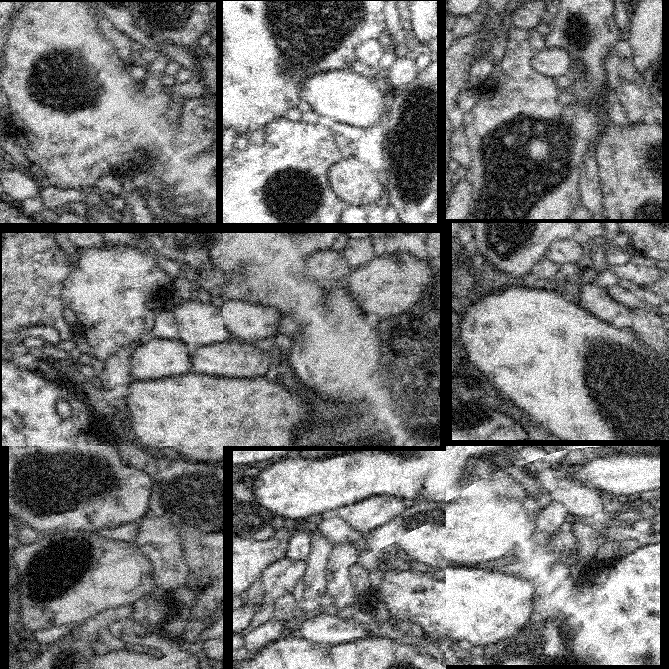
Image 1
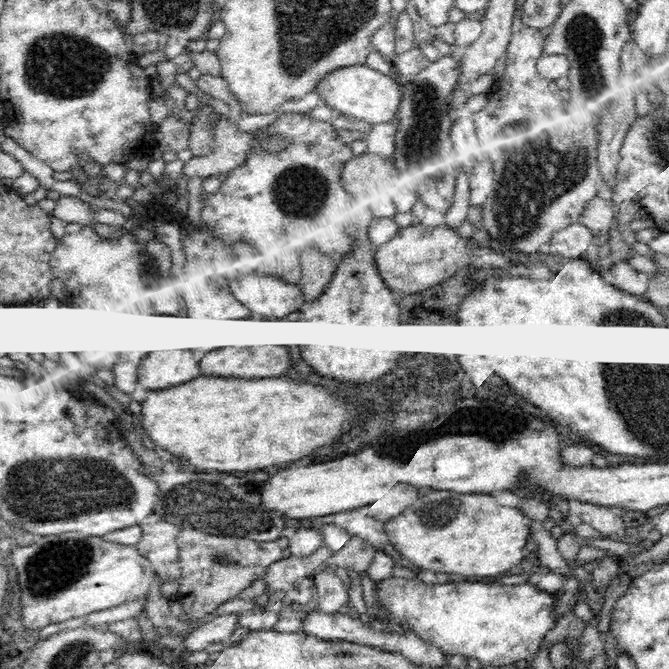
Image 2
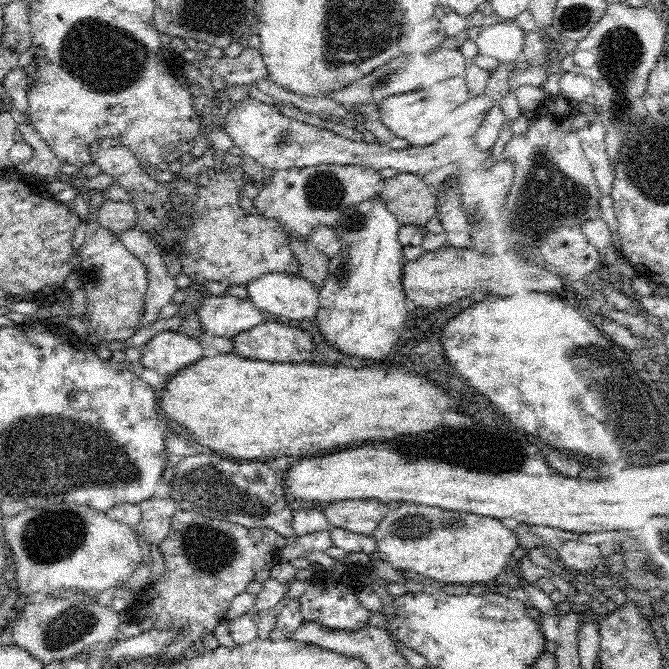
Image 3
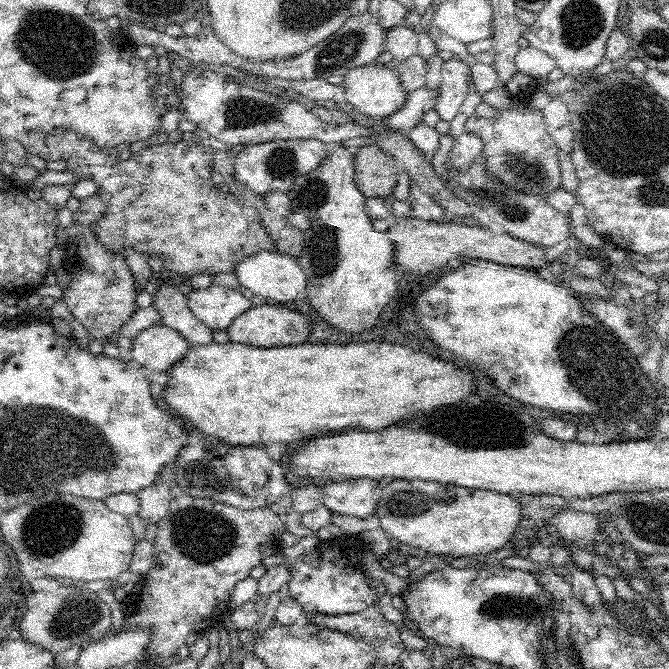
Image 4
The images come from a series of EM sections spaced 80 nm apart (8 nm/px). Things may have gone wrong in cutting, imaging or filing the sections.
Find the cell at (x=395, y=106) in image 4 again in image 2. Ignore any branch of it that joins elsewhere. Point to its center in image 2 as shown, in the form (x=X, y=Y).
(x=360, y=92)

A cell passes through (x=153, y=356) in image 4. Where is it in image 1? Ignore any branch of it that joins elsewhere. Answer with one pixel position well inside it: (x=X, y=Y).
(x=156, y=358)

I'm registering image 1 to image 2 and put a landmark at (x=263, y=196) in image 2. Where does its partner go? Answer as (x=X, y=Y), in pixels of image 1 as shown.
(x=253, y=194)

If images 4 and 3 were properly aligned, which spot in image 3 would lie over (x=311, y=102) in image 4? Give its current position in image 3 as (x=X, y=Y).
(x=354, y=129)

